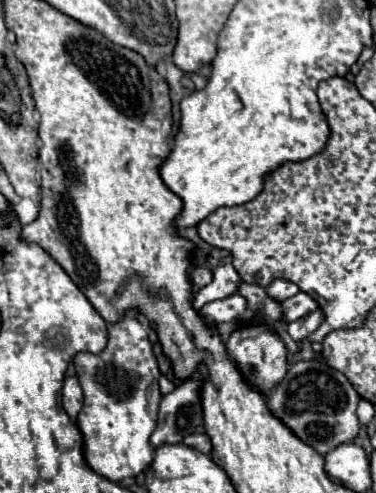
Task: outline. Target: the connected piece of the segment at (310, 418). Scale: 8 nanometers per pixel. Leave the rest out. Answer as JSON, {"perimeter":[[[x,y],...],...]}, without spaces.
{"perimeter":[[[302,360],[288,368],[286,378],[268,394],[270,412],[286,424],[304,444],[312,446],[318,454],[328,454],[338,444],[352,442],[358,436],[360,422],[356,418],[360,396],[352,388],[350,380],[330,368],[326,362]]]}

